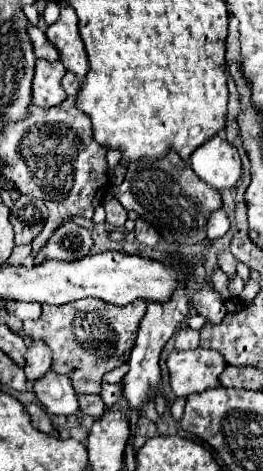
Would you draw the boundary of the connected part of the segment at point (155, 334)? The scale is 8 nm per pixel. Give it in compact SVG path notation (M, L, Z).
M184 281L178 283L176 291L172 293L172 297L166 301L166 303L156 303L156 301L148 301L148 309L146 309L146 315L142 317L140 321L140 327L138 327L138 337L136 337L136 343L134 343L134 349L130 353L130 371L128 375L122 379L124 381L124 397L128 399L128 405L130 409L134 411L140 411L140 407L144 407L144 403L148 401L150 393L152 391L158 391L160 387L160 353L162 353L162 347L166 345L166 341L174 335L176 327L180 325L180 321L188 315L188 299L184 295Z

